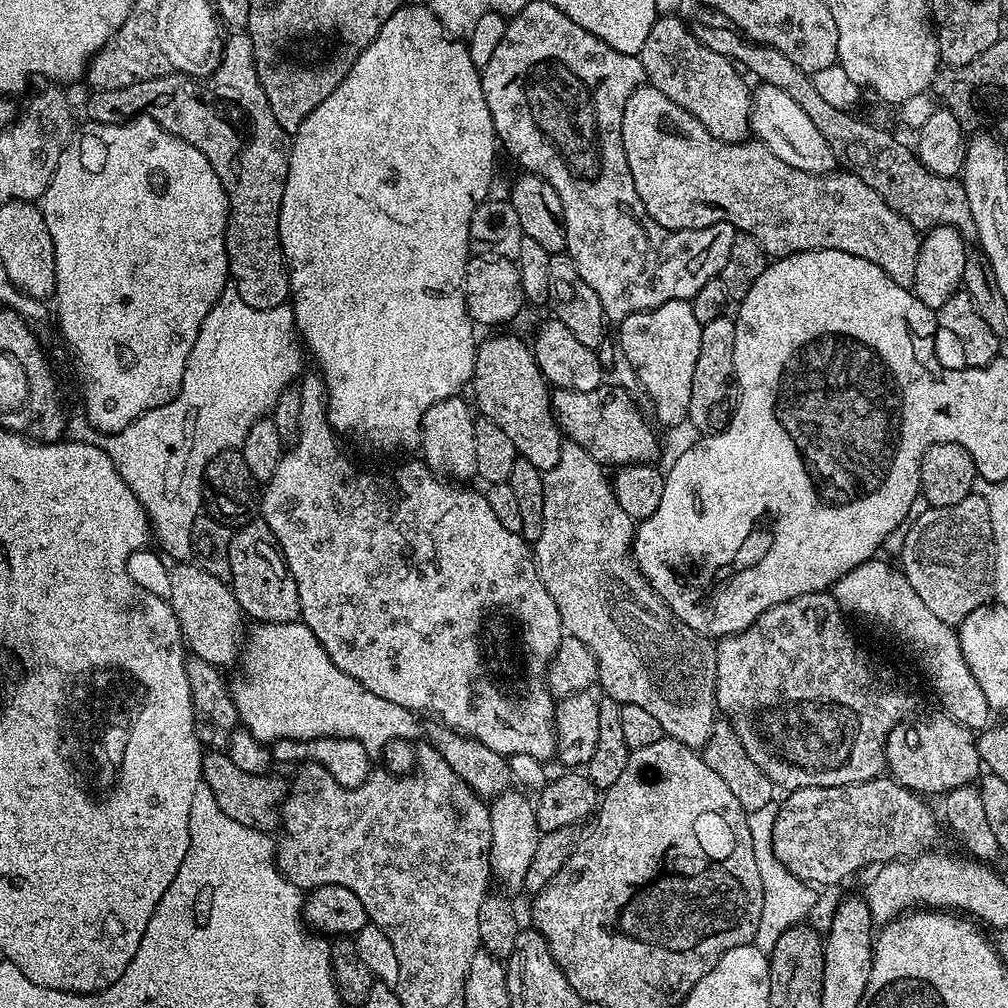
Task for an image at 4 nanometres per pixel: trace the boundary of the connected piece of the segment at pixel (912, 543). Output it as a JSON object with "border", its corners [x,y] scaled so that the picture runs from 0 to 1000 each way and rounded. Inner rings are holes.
{"border":[[[963,490],[956,493],[949,501],[934,504],[918,503],[918,508],[904,517],[905,525],[897,532],[897,545],[893,548],[892,563],[902,575],[911,592],[919,597],[919,602],[943,621],[951,621],[953,617],[970,601],[981,598],[984,591],[984,553],[986,537],[984,535],[984,519],[979,495],[975,491]]]}

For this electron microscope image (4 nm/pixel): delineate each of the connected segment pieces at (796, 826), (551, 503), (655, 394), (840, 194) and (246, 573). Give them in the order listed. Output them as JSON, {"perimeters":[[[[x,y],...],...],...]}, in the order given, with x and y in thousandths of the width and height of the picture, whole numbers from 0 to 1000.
{"perimeters":[[[[870,772],[854,778],[836,778],[822,782],[787,782],[779,790],[782,791],[773,795],[770,805],[766,842],[772,855],[776,855],[776,859],[780,859],[784,867],[807,879],[829,879],[832,873],[847,868],[852,861],[864,862],[866,859],[883,857],[886,853],[911,849],[924,842],[928,838],[925,836],[933,829],[929,810],[925,807],[924,800],[917,795],[920,793],[904,786],[902,782],[896,782],[884,772]]],[[[560,442],[556,446],[556,456],[554,459],[547,464],[545,468],[540,469],[540,501],[538,502],[538,510],[540,511],[540,521],[536,527],[536,532],[530,538],[530,551],[532,553],[532,563],[536,567],[538,577],[542,581],[542,585],[546,585],[546,593],[550,593],[550,597],[554,601],[554,609],[556,610],[556,616],[560,618],[560,625],[563,630],[573,633],[573,637],[581,637],[581,641],[591,650],[591,661],[593,664],[593,679],[597,684],[598,689],[608,690],[613,697],[617,698],[628,698],[629,700],[637,700],[645,709],[650,712],[653,716],[657,716],[657,724],[659,725],[660,731],[677,736],[681,740],[694,744],[697,743],[699,736],[704,732],[707,722],[712,717],[712,703],[710,701],[710,639],[707,638],[703,632],[697,631],[696,628],[688,626],[685,621],[681,621],[681,617],[677,617],[677,613],[673,613],[673,609],[669,609],[669,605],[665,605],[665,601],[652,587],[650,587],[645,581],[645,577],[641,572],[635,568],[634,562],[631,561],[631,553],[627,550],[627,537],[629,535],[629,518],[621,510],[621,506],[617,506],[617,502],[613,502],[613,494],[607,488],[607,482],[605,479],[604,469],[599,469],[600,461],[596,459],[590,452],[586,452],[580,444],[572,444],[570,442]]],[[[666,298],[652,306],[630,310],[614,318],[613,325],[614,346],[620,349],[621,355],[632,369],[636,383],[643,392],[646,408],[651,408],[650,420],[660,421],[663,425],[670,421],[678,422],[685,407],[685,383],[688,383],[688,359],[692,359],[692,339],[696,339],[696,322],[692,315],[688,315],[686,301],[682,298]]],[[[636,85],[620,98],[617,145],[621,149],[631,191],[637,196],[637,204],[641,204],[641,212],[645,212],[653,224],[664,226],[666,230],[699,226],[721,218],[730,225],[731,231],[749,236],[766,256],[787,254],[789,250],[835,248],[859,256],[859,260],[867,260],[867,264],[891,280],[891,284],[904,287],[909,279],[914,231],[870,190],[863,188],[855,177],[840,169],[820,174],[800,172],[776,161],[756,142],[716,141],[705,135],[685,112],[665,101],[661,93],[646,85]]],[[[251,514],[239,519],[231,527],[228,538],[228,569],[230,570],[228,576],[230,588],[243,612],[252,611],[253,616],[262,619],[286,619],[297,612],[298,590],[294,575],[288,569],[286,559],[282,556],[282,549],[278,547],[278,541],[274,538],[274,532],[261,515]]]]}

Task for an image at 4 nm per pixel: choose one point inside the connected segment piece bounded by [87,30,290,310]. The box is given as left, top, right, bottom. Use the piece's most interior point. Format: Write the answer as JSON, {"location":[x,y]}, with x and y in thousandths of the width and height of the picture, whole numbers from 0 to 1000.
{"location":[223,114]}

